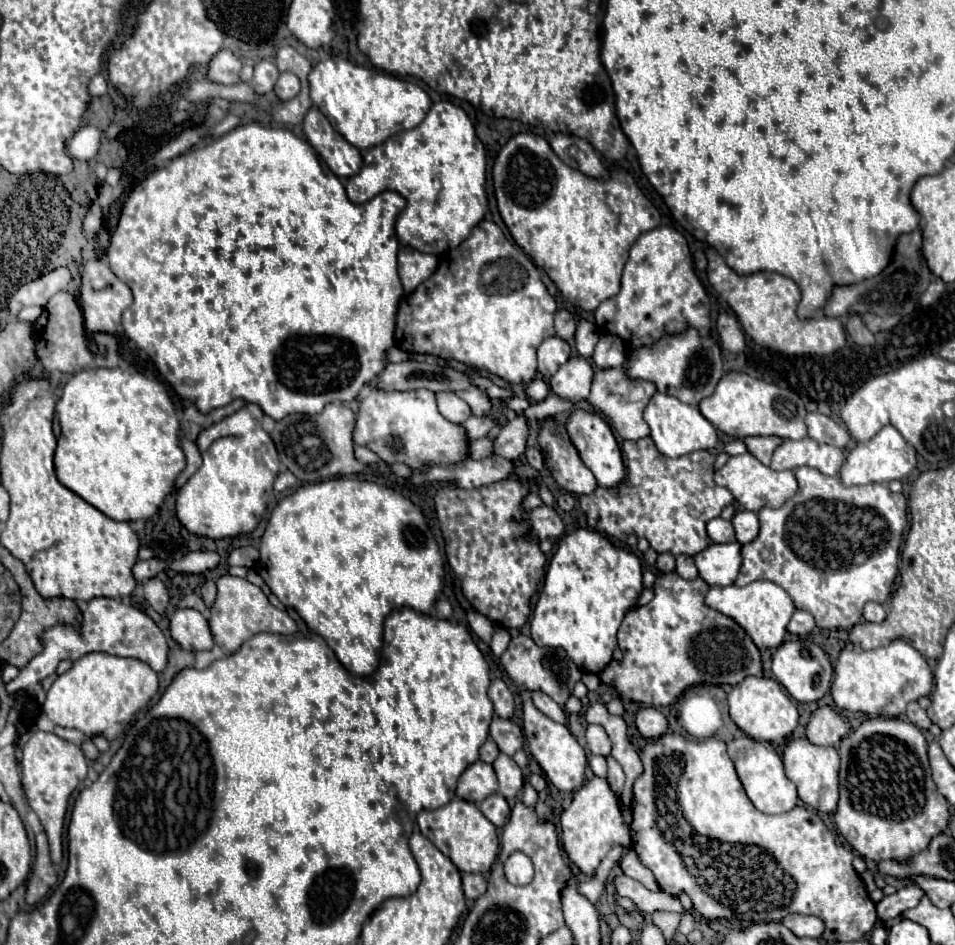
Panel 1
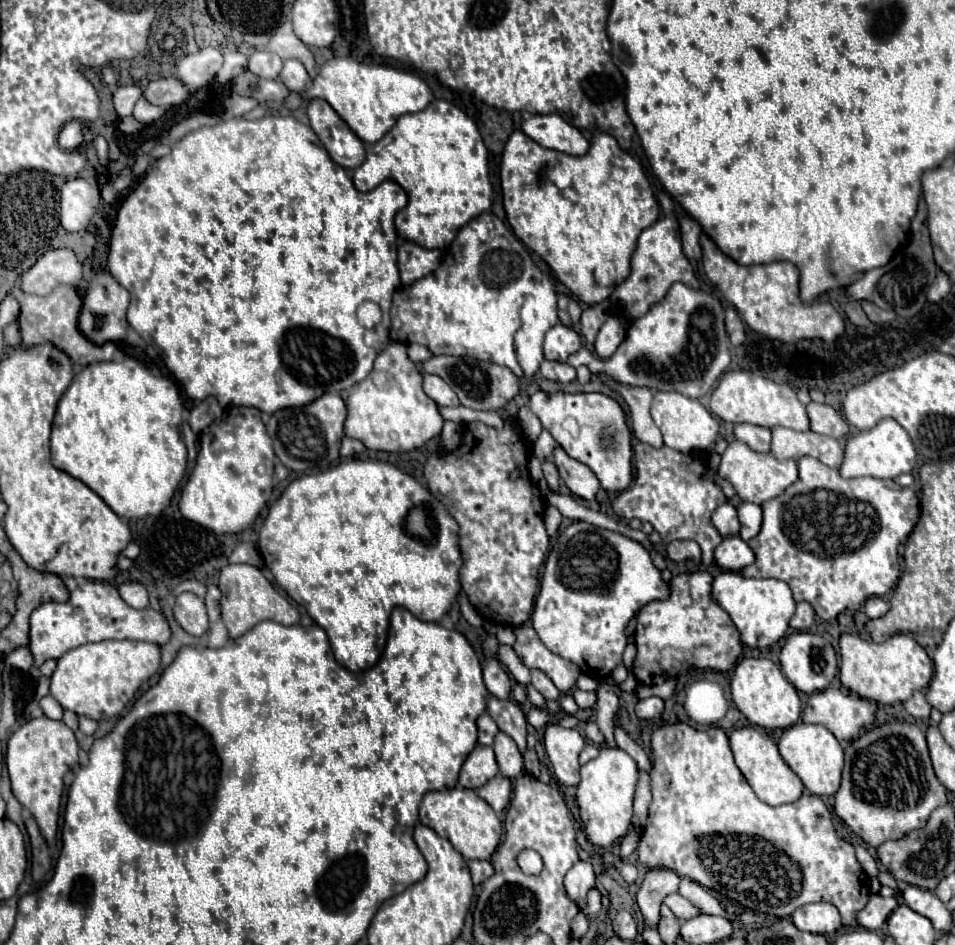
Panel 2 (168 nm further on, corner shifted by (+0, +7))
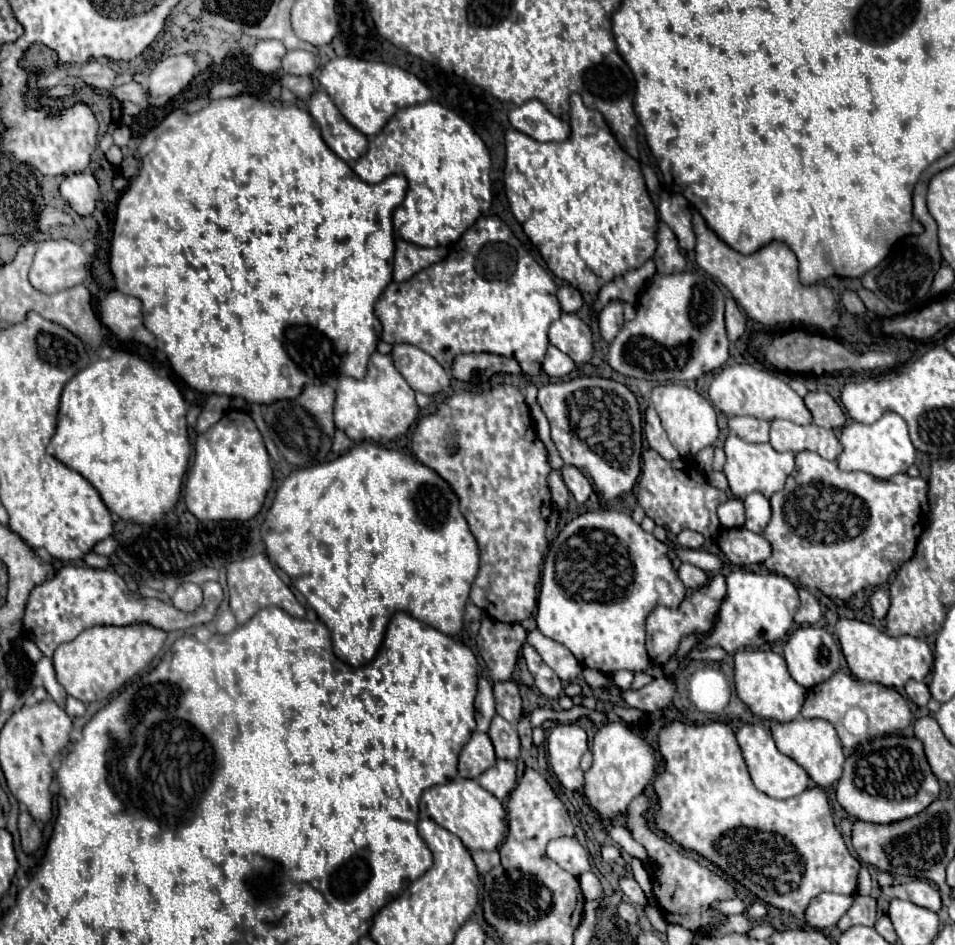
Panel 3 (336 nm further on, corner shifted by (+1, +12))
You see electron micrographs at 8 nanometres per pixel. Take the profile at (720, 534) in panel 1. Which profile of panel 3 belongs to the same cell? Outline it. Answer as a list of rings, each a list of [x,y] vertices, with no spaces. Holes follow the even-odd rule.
[[[729,498],[727,502],[719,504],[717,516],[725,528],[739,528],[745,522],[745,510],[743,502],[739,498]]]

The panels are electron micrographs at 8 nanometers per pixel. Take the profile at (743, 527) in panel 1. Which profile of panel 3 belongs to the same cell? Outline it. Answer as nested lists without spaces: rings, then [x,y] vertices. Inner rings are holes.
[[[753,492],[749,494],[745,500],[745,528],[759,534],[763,532],[763,528],[767,526],[769,518],[771,518],[771,506],[769,506],[769,500],[759,494],[759,492]]]

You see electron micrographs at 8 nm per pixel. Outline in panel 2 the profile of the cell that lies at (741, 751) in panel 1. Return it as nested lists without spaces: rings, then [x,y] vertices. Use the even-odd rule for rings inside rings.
[[[742,727],[734,729],[730,733],[730,747],[736,759],[738,769],[754,789],[756,797],[768,805],[784,805],[784,803],[794,803],[800,799],[804,785],[800,777],[786,765],[786,761],[780,757],[776,743],[770,739],[770,735],[760,729],[760,727]]]

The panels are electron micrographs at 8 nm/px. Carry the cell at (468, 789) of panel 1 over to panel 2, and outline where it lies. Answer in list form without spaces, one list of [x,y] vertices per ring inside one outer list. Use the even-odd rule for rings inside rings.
[[[476,745],[474,751],[468,755],[468,759],[462,765],[460,785],[468,789],[478,789],[486,781],[490,781],[496,773],[498,773],[498,763],[494,759],[492,747]]]

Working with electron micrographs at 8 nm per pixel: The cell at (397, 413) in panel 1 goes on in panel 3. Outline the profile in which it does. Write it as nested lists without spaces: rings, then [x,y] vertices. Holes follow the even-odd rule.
[[[375,352],[363,380],[339,380],[335,400],[335,426],[343,430],[353,442],[369,440],[375,444],[387,444],[389,440],[407,434],[417,416],[419,406],[415,402],[415,390],[411,390],[411,386],[395,368],[391,354]]]

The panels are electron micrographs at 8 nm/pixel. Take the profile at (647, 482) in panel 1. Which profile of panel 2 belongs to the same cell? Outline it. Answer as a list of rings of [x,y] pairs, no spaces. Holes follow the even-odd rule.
[[[646,443],[634,445],[636,479],[630,489],[622,491],[614,501],[614,513],[620,519],[648,521],[662,537],[664,543],[676,539],[694,539],[702,549],[702,563],[714,561],[714,549],[720,545],[722,535],[712,525],[712,513],[718,505],[726,503],[722,489],[714,483],[714,473],[696,455],[672,451],[670,447],[650,447]]]

